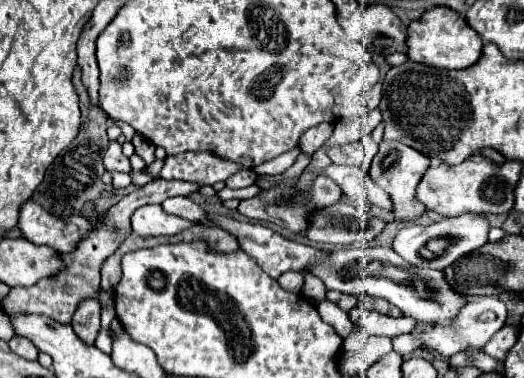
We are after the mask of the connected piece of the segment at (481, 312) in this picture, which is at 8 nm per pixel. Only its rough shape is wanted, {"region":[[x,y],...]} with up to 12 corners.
{"region":[[494,295],[470,297],[450,327],[392,339],[408,357],[424,345],[444,357],[486,345],[504,327]]}

